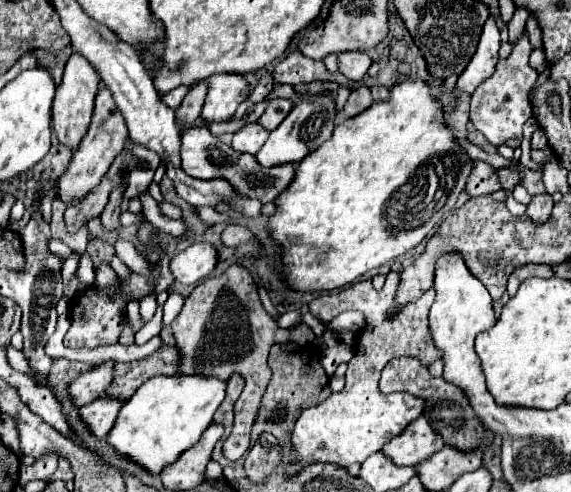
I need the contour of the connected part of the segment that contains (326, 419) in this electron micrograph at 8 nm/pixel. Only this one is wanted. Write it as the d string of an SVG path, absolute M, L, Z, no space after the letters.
M388 272L382 290L374 290L372 280L360 280L348 288L342 288L338 294L324 294L310 302L310 312L322 321L330 322L335 312L357 310L366 316L366 326L358 336L356 354L348 362L344 388L340 392L332 392L322 404L306 408L296 420L292 430L292 446L296 448L296 458L300 464L332 462L344 468L354 462L362 464L370 454L380 452L384 442L390 442L390 438L398 436L414 418L422 416L426 402L420 398L402 392L382 394L378 390L380 372L393 358L414 356L424 366L440 358L440 352L436 350L428 330L428 310L434 302L434 288L426 290L418 300L398 308L398 286L400 274Z

